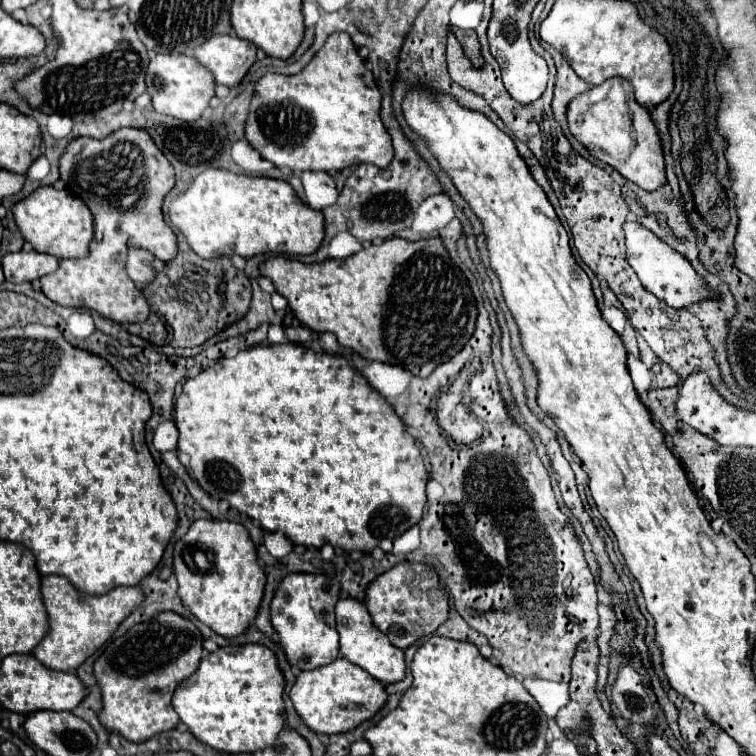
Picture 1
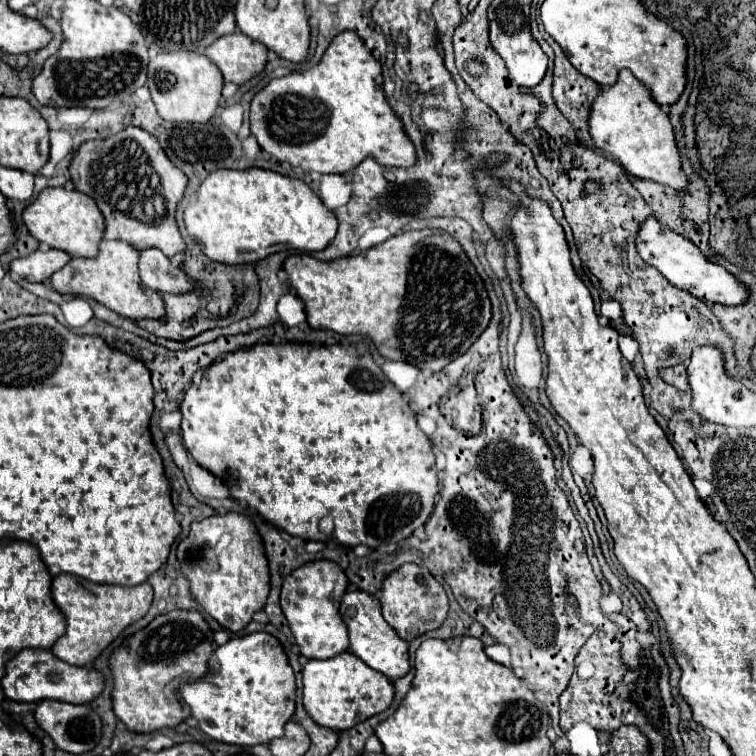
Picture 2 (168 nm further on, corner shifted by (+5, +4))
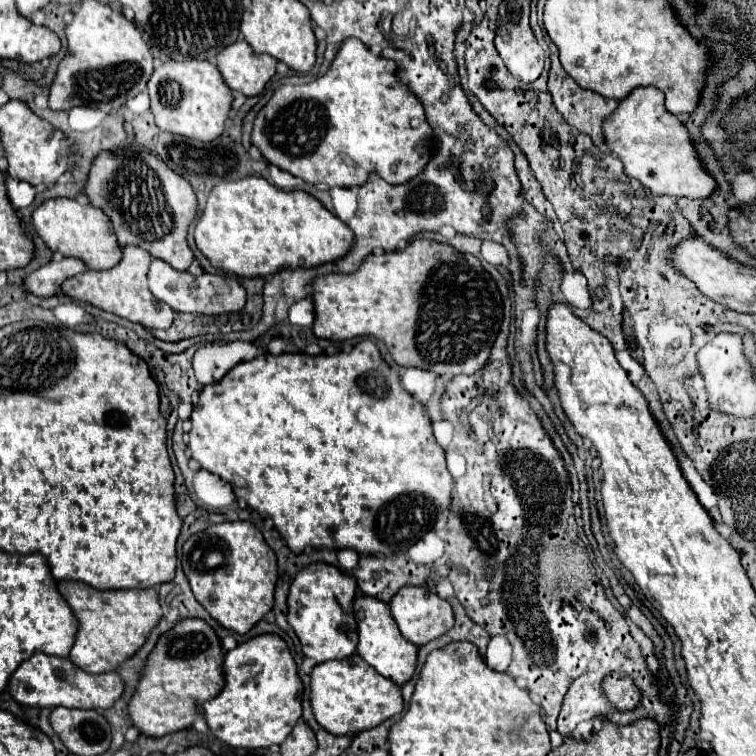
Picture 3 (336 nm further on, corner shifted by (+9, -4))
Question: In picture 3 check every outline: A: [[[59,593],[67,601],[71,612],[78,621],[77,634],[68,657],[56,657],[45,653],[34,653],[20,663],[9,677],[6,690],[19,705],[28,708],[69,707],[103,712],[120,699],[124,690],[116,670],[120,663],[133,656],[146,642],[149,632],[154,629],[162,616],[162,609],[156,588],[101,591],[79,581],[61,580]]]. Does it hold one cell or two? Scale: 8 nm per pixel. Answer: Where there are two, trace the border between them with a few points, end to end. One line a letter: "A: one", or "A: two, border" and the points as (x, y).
A: two, border (68, 657), (76, 666), (89, 673), (115, 671)

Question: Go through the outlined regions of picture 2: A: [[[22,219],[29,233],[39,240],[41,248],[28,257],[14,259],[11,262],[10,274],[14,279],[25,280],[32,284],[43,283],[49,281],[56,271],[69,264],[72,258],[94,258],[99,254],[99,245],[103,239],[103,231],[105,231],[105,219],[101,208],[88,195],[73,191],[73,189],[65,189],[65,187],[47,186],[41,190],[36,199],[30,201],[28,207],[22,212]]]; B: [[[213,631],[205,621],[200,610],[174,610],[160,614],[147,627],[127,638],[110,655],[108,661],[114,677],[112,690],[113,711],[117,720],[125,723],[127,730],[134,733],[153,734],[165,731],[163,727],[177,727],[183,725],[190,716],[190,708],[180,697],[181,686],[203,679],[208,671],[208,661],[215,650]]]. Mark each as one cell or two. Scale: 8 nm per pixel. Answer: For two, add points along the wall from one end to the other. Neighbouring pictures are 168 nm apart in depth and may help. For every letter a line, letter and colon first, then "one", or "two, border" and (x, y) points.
A: two, border (41, 247), (59, 248), (72, 257)
B: one

